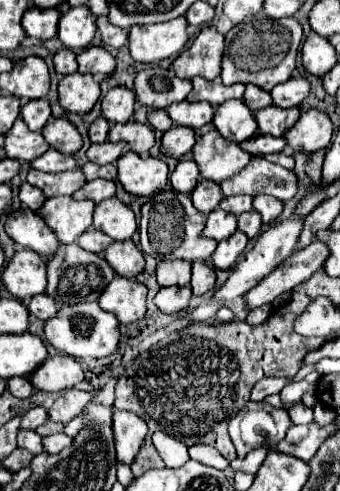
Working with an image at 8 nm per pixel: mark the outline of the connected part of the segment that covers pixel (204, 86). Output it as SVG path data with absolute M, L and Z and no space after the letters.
M203 77L193 79L193 91L187 95L187 101L209 101L213 107L221 105L227 99L243 99L245 85L223 85L219 81L207 81Z

